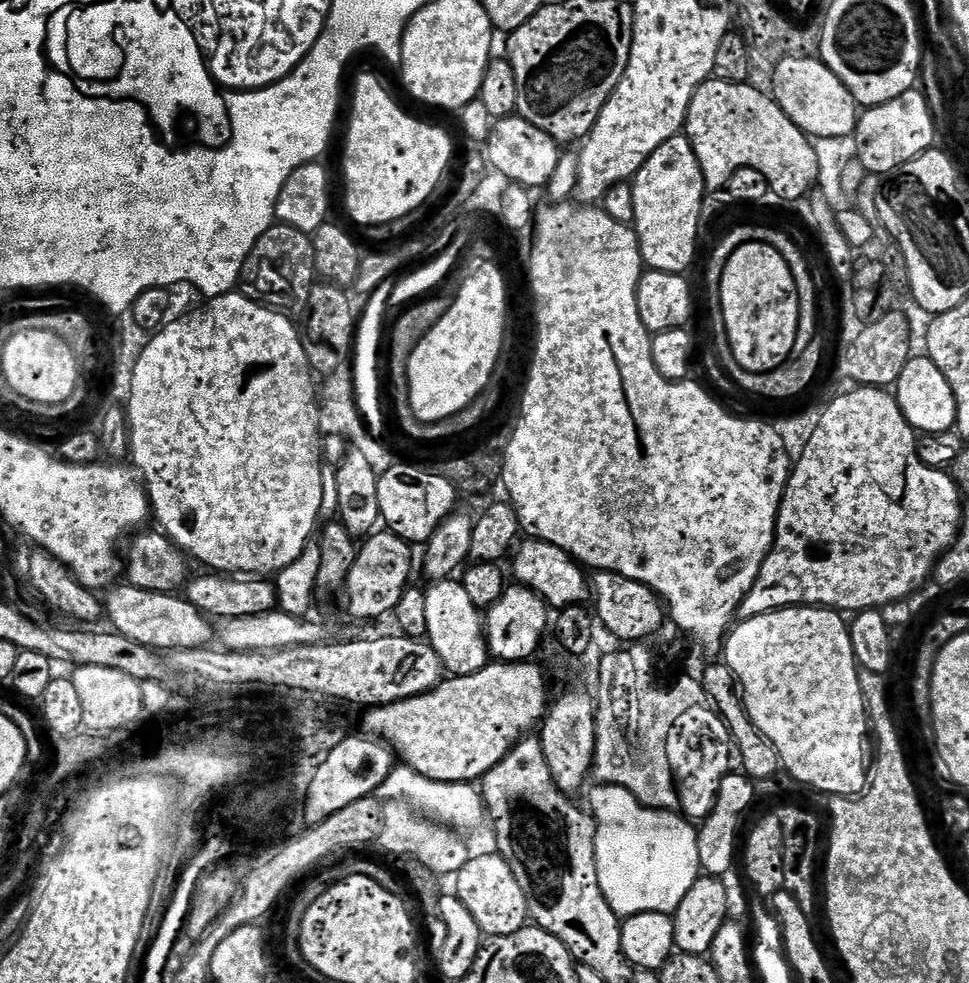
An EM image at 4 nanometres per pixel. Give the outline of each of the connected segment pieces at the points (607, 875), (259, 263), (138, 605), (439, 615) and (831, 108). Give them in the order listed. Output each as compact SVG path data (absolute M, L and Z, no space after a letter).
M597 783L595 787L588 796L587 807L596 822L596 863L602 873L606 902L610 902L621 918L647 912L675 913L682 898L686 898L690 886L694 886L694 882L702 875L698 858L700 833L697 825L678 812L664 812L661 808L648 808L640 804L638 798L630 794L630 790L617 784Z
M273 223L262 238L250 250L242 266L238 291L241 296L249 296L254 302L266 308L275 308L285 314L304 312L312 285L317 283L313 237L302 230L294 230L288 224Z
M129 582L113 587L108 594L108 600L106 596L106 620L112 623L109 625L115 631L121 632L123 636L142 646L153 650L208 648L211 640L212 642L214 640L214 628L208 625L209 617L200 612L183 595L142 590Z
M454 578L435 581L425 593L426 639L443 662L445 671L452 676L477 673L490 660L484 620L480 609L467 596L464 584Z
M808 54L787 56L784 60L775 61L773 68L776 69L772 72L771 95L782 111L803 132L807 132L809 137L817 141L840 140L843 136L851 137L855 133L857 102L846 90L844 83L825 66L823 60Z

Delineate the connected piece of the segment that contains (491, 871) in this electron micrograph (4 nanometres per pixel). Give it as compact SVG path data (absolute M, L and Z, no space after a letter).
M499 854L492 856L473 855L459 873L460 880L454 888L454 895L474 914L474 922L478 922L481 933L485 937L505 936L522 930L530 920L526 906L526 894L522 894L522 886L514 878L514 870Z

